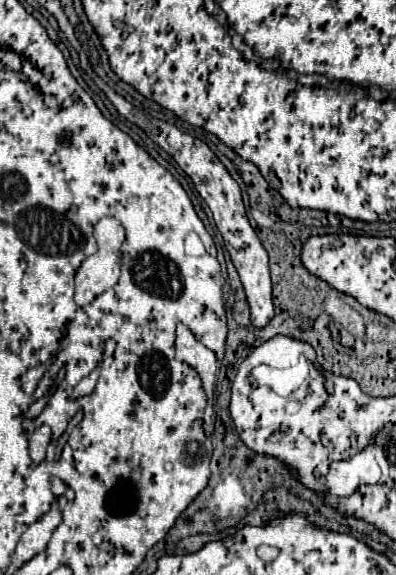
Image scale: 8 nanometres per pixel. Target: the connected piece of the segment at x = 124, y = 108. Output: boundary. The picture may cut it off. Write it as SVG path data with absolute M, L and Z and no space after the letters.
M102 85L102 89L104 89L106 97L112 101L112 105L116 107L116 111L120 115L124 115L128 121L132 121L138 127L142 127L146 131L146 135L152 141L156 141L166 153L170 153L174 157L174 161L184 169L184 173L192 179L196 191L202 195L202 199L212 209L216 227L218 227L218 231L224 237L224 247L230 253L230 259L232 259L232 263L234 263L234 267L236 267L236 271L240 275L240 281L244 285L246 299L248 299L248 305L250 305L250 321L258 329L266 327L272 321L272 317L274 317L272 281L270 281L270 269L268 269L268 253L262 247L256 231L248 223L238 183L230 177L230 173L226 171L226 167L220 163L220 159L210 151L210 147L204 141L200 141L200 139L196 139L196 137L192 137L192 135L176 129L170 123L158 121L158 119L152 119L152 117L146 117L146 115L144 117L132 115L132 105L124 97L120 97L118 93L114 93L106 85Z

